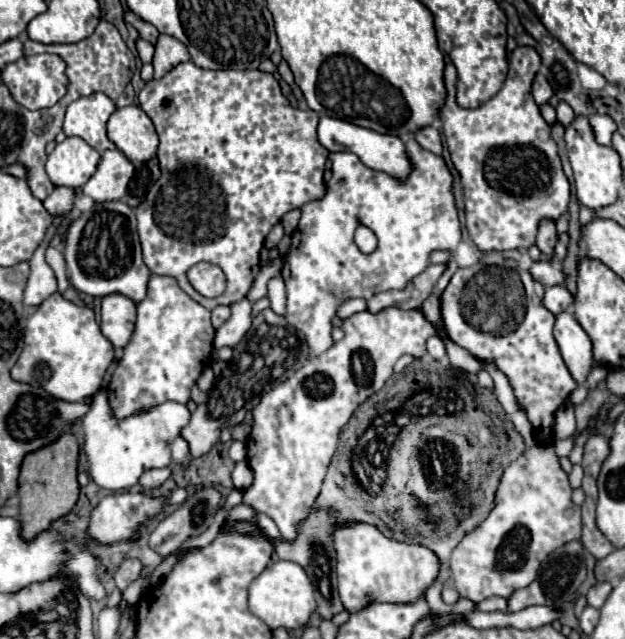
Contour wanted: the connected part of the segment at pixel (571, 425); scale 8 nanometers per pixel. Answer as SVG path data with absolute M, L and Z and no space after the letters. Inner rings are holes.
M565 403L559 407L559 411L555 415L553 439L567 439L571 435L575 435L575 417L573 417L571 403Z

